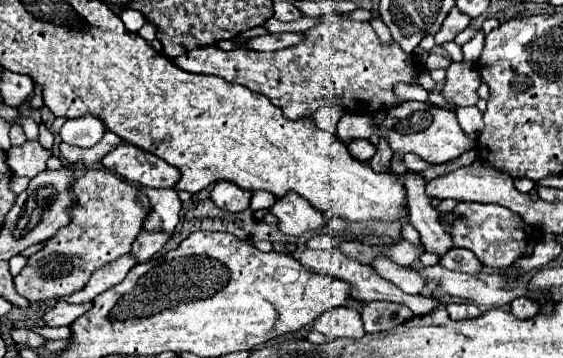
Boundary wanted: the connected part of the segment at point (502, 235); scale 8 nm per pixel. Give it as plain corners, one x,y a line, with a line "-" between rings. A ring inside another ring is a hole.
459,202
453,210
455,220
447,224
447,232
453,240
453,248
471,250
483,266
507,268
515,260
531,256
533,246
539,238
539,230
525,224
519,214
503,208
499,204
479,204
479,202

